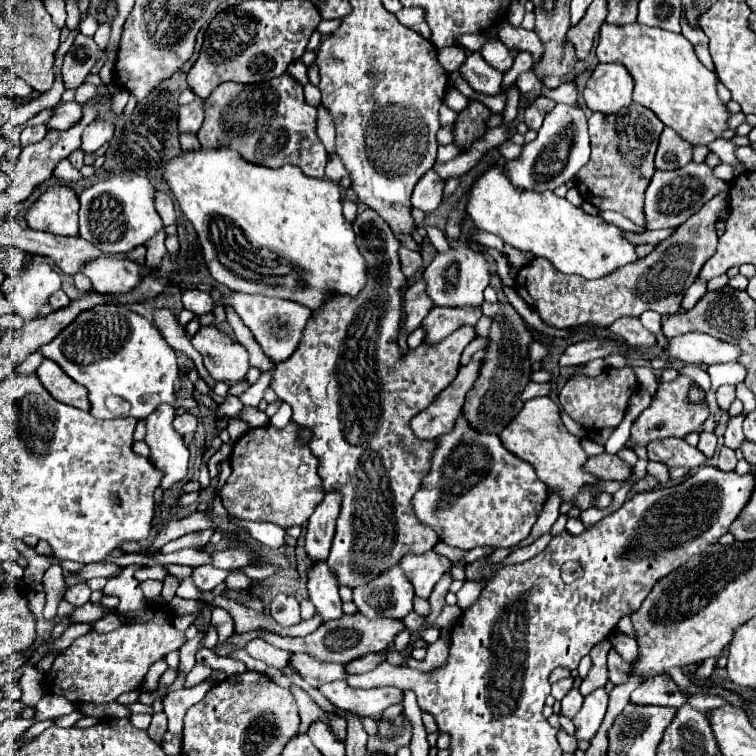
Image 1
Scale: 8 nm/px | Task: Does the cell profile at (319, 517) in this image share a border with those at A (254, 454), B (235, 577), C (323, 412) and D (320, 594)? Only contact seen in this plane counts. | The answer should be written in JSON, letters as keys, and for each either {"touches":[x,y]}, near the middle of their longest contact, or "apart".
{"A":{"touches":[316,507]},"B":"apart","C":{"touches":[335,520]},"D":{"touches":[318,563]}}

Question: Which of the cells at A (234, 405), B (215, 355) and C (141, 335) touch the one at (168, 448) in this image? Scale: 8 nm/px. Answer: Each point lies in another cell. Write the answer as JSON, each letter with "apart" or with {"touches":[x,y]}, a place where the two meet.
{"A":"apart","B":"apart","C":{"touches":[158,405]}}

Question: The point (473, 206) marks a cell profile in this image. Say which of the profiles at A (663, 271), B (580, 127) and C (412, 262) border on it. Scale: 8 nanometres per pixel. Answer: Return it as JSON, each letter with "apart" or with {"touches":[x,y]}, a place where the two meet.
{"A":{"touches":[581,275]},"B":{"touches":[518,189]},"C":"apart"}

